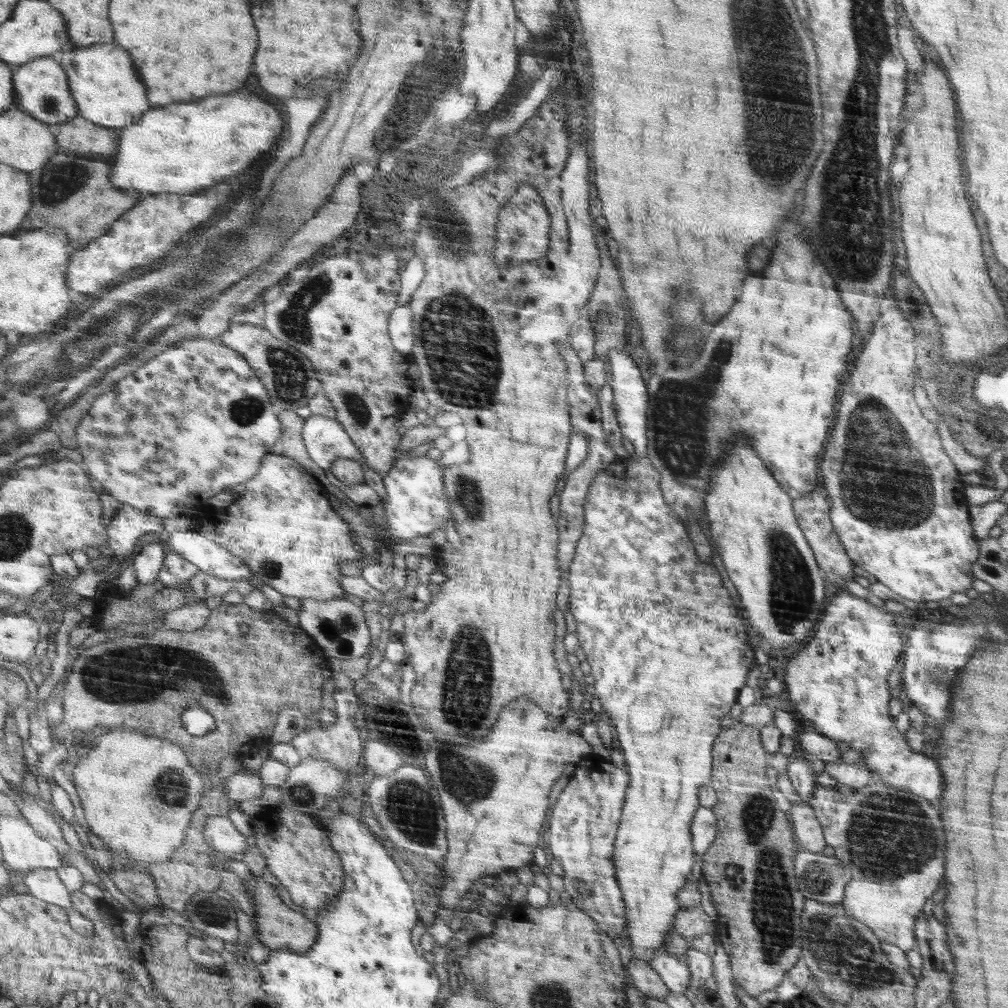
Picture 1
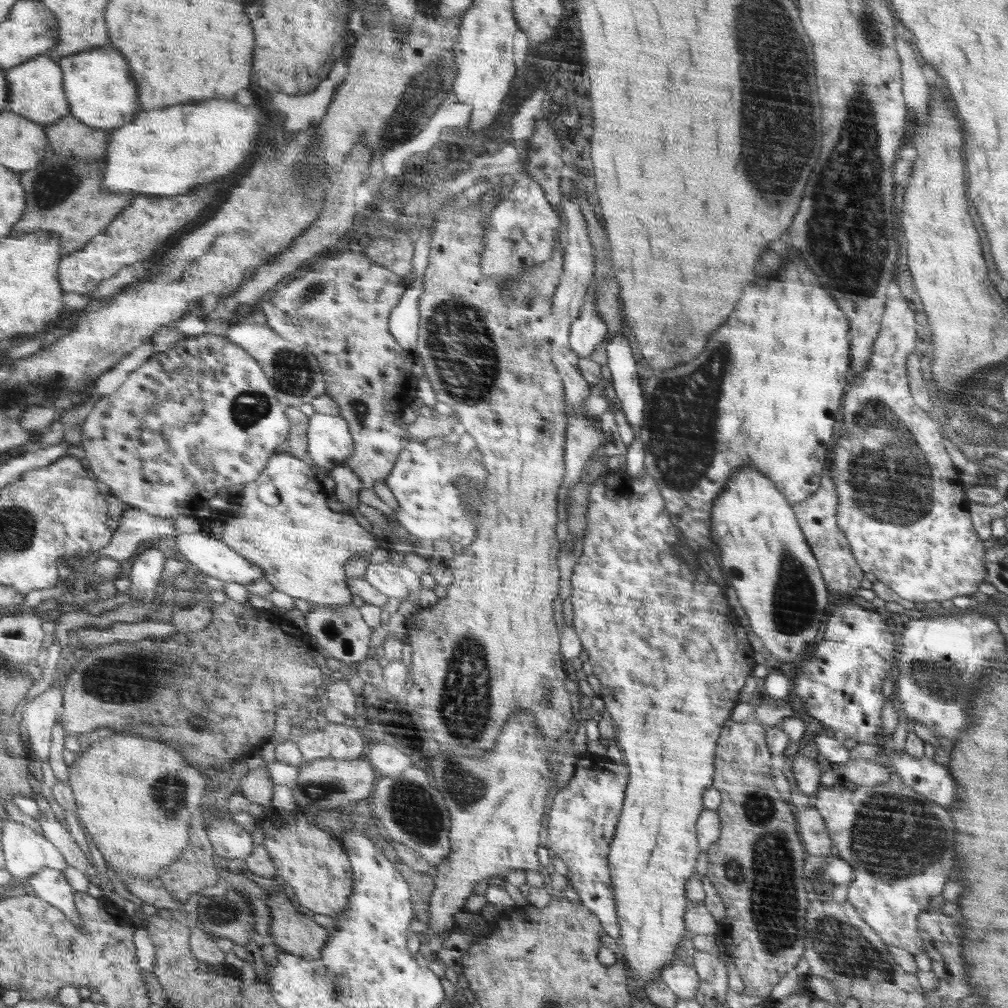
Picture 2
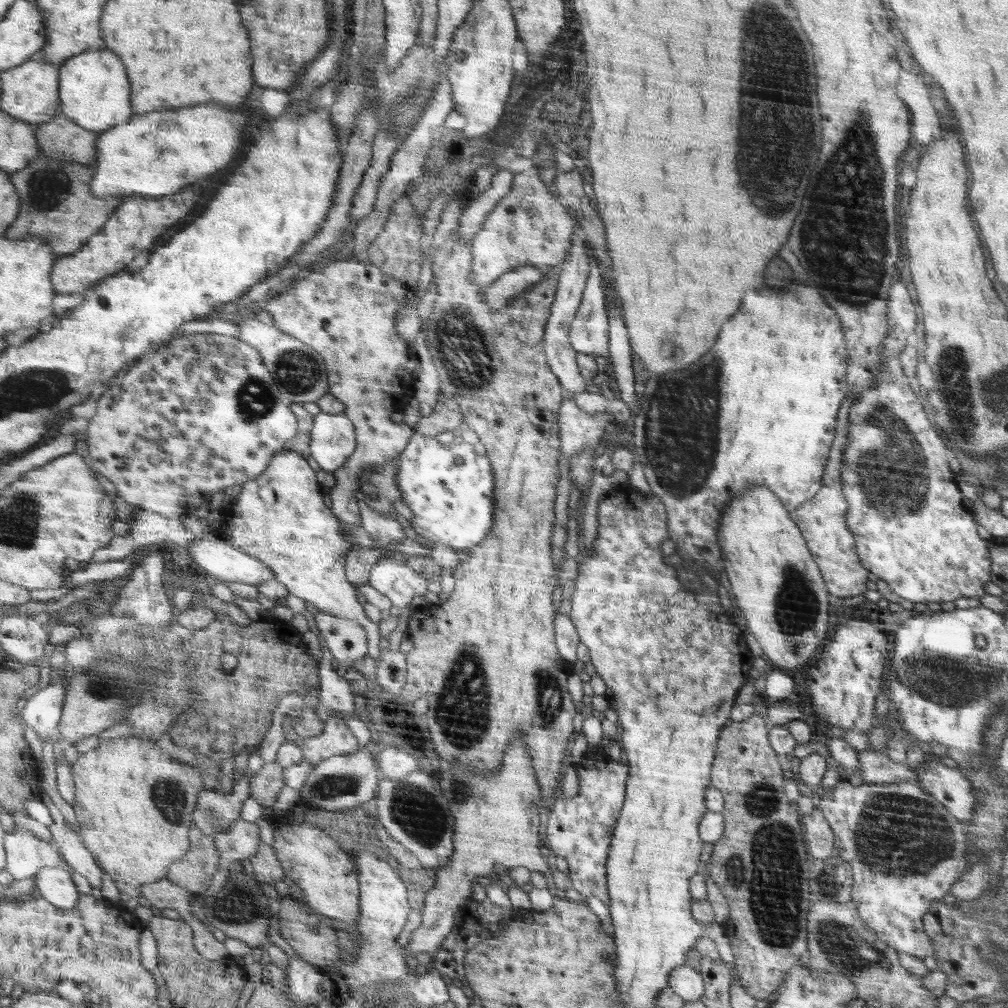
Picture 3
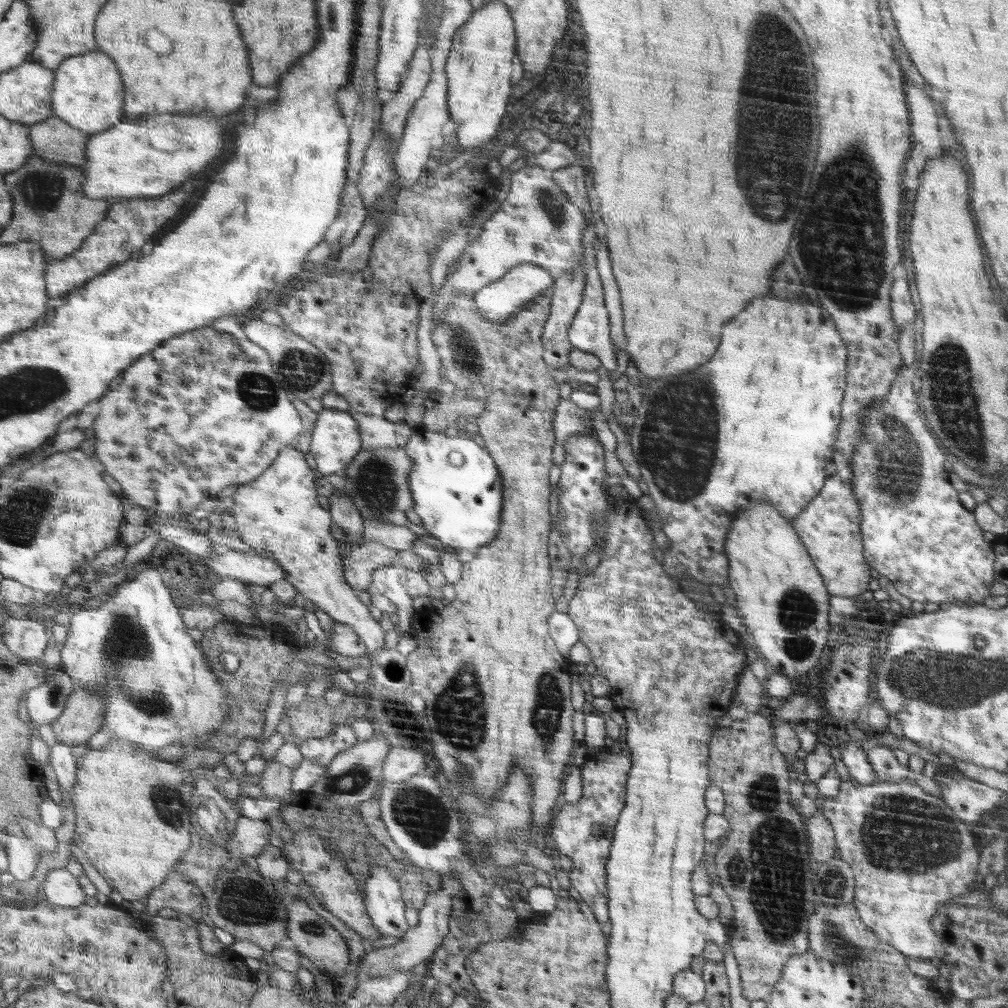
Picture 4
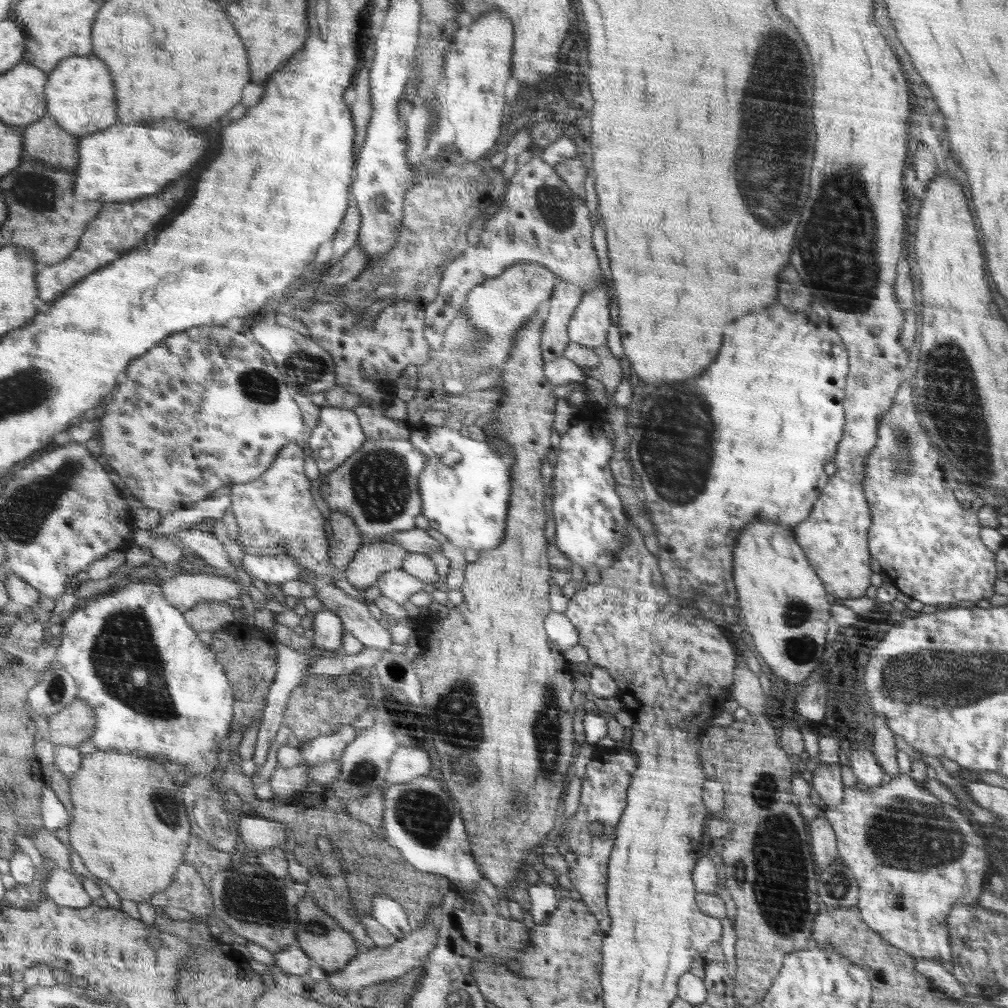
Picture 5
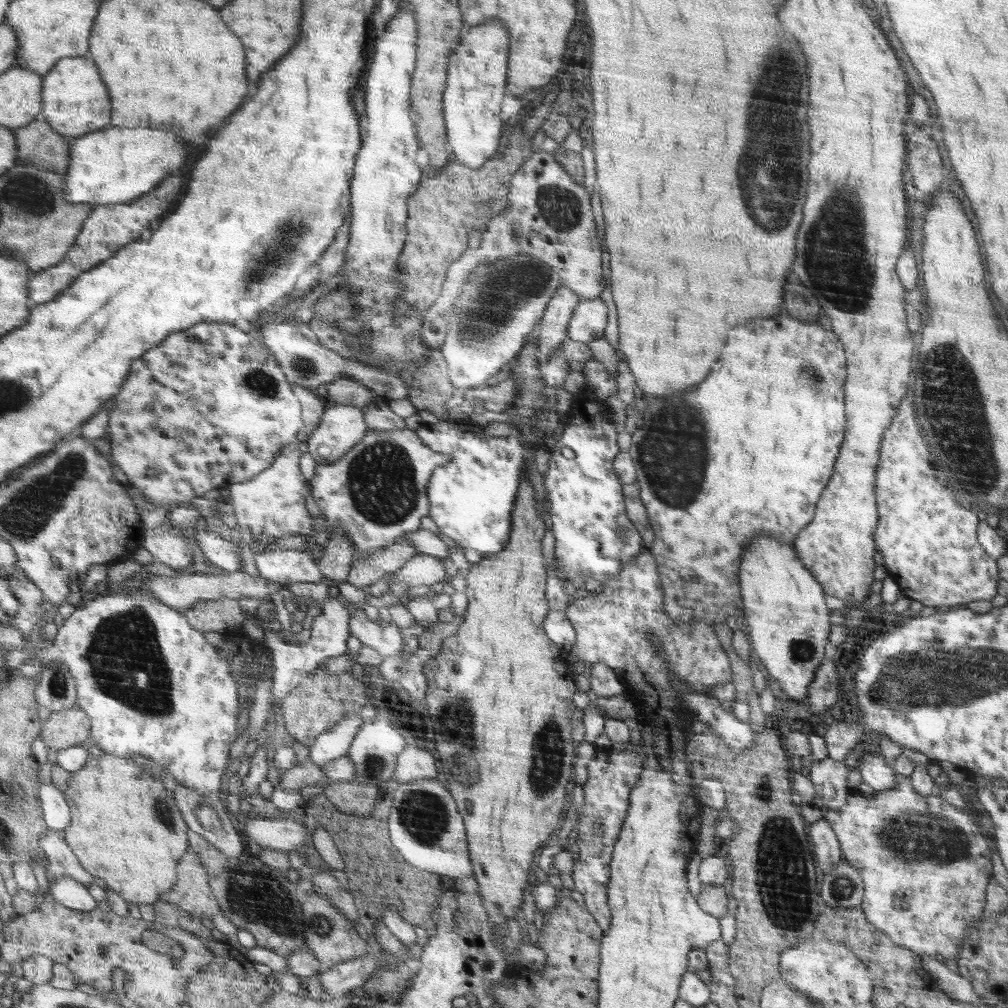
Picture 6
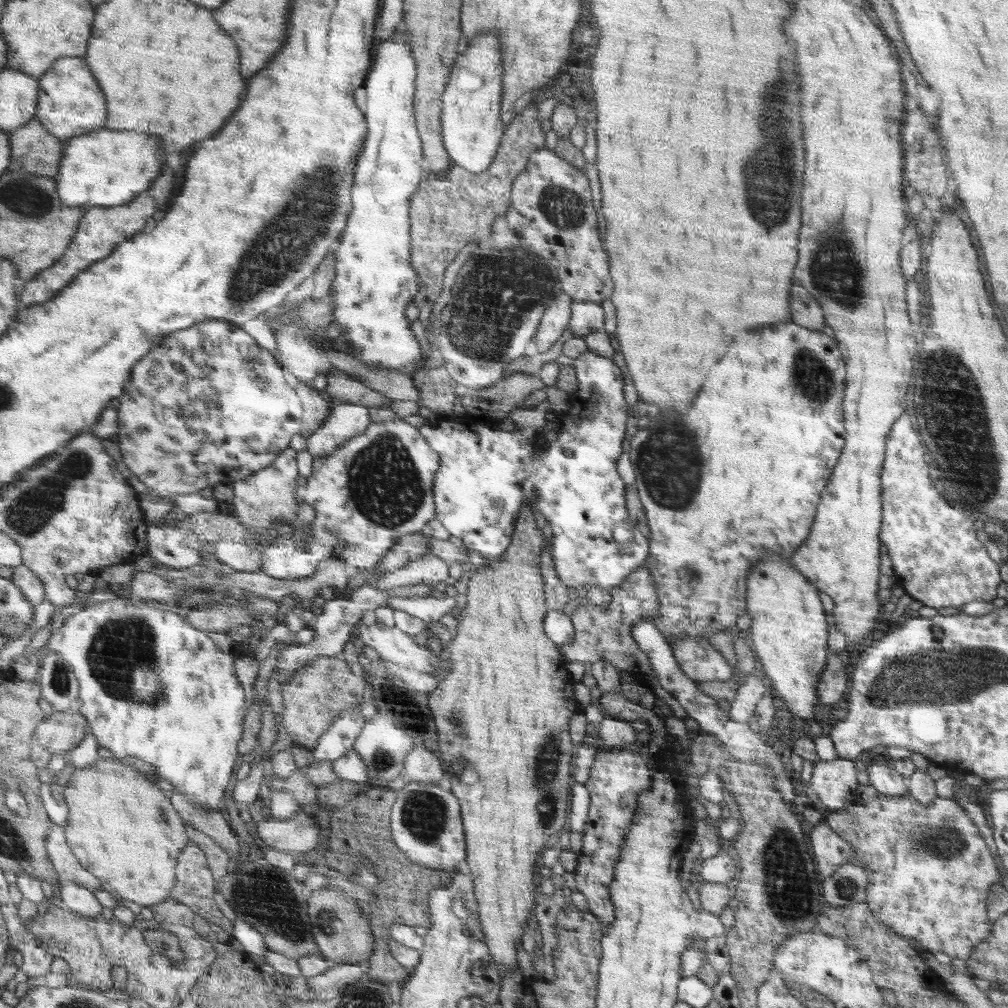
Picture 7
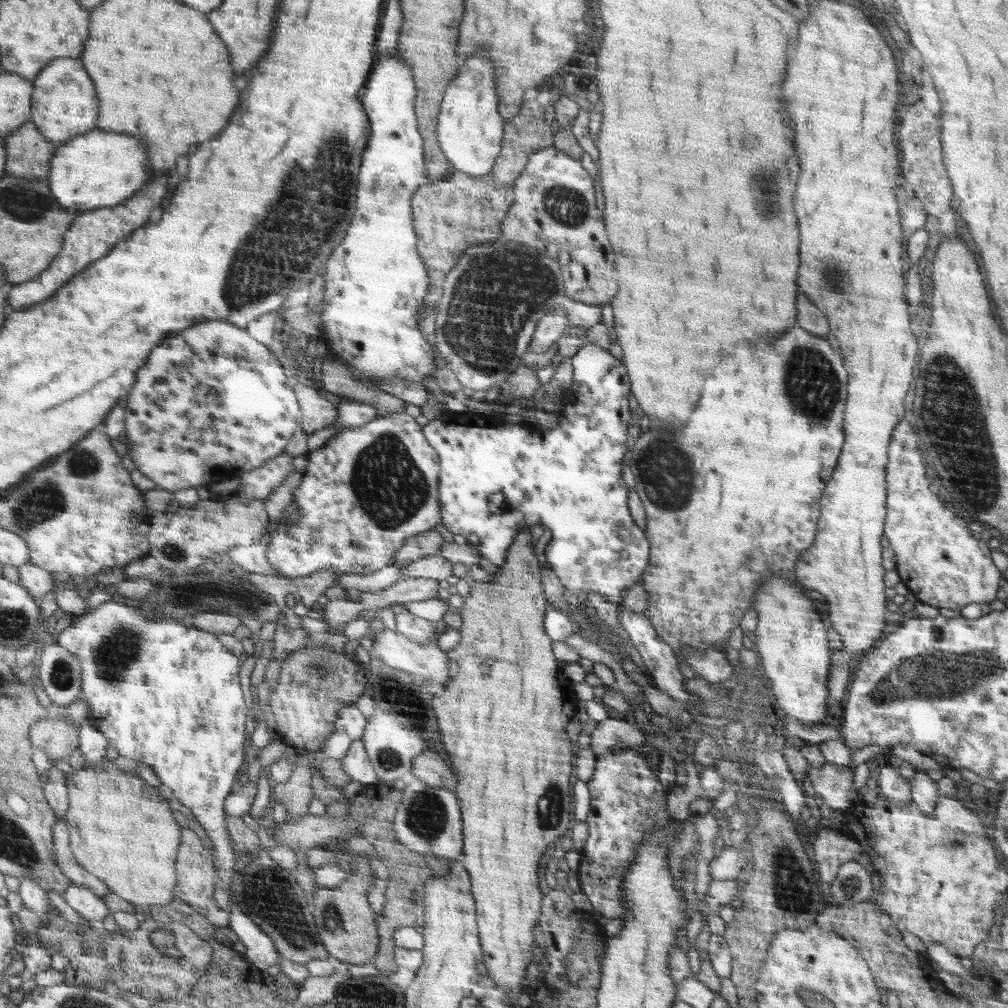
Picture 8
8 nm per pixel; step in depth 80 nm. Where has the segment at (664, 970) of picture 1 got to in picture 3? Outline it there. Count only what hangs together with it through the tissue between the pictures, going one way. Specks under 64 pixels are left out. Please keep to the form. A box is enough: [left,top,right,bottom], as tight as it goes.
[669,964,706,1002]

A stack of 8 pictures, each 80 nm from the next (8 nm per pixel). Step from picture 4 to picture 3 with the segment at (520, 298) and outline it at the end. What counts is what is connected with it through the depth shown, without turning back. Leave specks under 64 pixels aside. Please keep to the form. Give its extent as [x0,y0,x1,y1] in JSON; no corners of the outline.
[485,266,542,310]

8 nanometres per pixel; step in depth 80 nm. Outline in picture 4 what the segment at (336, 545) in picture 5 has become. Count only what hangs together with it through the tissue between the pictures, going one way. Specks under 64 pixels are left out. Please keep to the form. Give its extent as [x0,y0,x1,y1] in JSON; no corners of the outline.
[329,490,363,540]

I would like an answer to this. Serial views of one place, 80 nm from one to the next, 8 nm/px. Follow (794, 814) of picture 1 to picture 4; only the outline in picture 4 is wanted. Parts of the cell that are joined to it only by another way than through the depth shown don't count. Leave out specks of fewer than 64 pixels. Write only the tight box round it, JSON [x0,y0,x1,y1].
[807,810,837,864]

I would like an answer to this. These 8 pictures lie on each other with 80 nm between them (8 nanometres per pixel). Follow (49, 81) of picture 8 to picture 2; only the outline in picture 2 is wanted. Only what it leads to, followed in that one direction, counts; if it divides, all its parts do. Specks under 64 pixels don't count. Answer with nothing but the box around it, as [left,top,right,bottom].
[54,46,143,129]

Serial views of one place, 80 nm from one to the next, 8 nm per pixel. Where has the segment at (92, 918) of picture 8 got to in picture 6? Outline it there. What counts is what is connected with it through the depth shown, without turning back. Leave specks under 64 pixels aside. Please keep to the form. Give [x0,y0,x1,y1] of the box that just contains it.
[49,878,98,912]

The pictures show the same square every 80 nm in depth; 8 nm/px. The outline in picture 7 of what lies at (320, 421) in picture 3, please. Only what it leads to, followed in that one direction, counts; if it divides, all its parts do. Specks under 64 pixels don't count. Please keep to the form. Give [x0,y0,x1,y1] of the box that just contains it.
[306,403,372,459]

